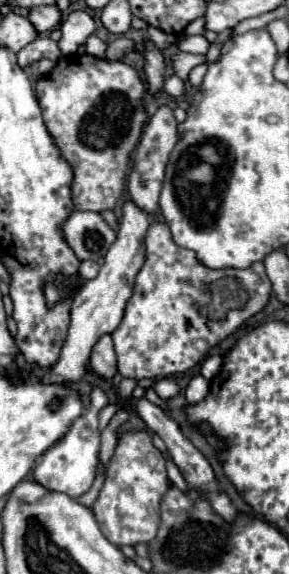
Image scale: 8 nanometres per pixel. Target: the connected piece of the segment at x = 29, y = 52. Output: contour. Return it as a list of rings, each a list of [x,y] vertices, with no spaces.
[[[39,37],[17,53],[17,59],[19,59],[21,67],[27,67],[27,65],[31,65],[39,59],[59,61],[59,57],[63,57],[61,51],[59,51],[59,45],[57,45],[57,41],[53,41],[49,37]]]

